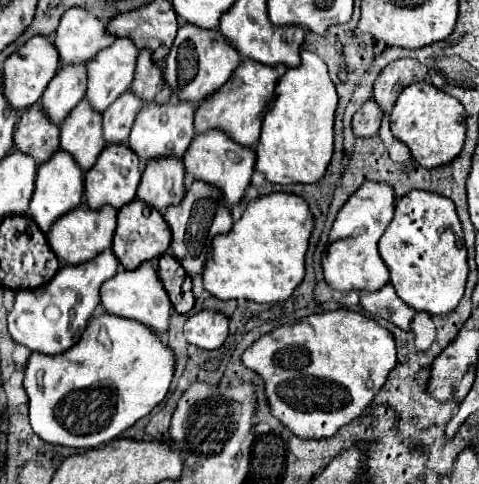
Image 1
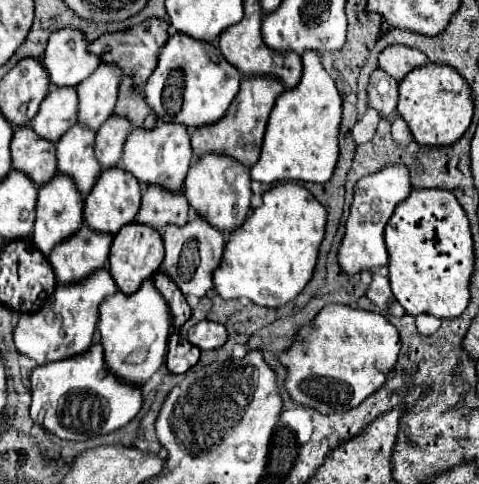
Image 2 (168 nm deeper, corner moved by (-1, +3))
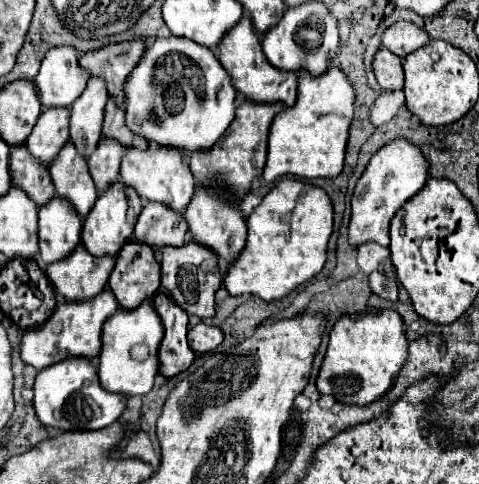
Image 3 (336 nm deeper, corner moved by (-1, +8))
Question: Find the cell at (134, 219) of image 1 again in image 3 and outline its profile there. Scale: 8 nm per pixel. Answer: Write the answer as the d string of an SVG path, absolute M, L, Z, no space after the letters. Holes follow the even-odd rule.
M133 240L125 244L115 260L109 290L123 310L135 310L141 302L151 300L159 290L159 262L153 248L133 244Z

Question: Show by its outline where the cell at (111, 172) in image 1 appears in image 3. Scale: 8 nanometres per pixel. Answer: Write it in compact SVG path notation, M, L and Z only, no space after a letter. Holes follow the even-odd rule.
M121 182L113 184L109 192L99 194L93 210L83 222L83 232L81 232L83 246L93 256L117 256L119 250L131 240L139 214L141 214L141 198L133 194L131 188L123 188Z

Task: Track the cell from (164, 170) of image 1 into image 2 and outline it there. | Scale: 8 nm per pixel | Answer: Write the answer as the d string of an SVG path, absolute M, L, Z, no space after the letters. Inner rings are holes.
M145 185L141 197L141 209L135 221L163 231L165 225L185 225L189 221L189 203L185 193L171 193L163 185Z

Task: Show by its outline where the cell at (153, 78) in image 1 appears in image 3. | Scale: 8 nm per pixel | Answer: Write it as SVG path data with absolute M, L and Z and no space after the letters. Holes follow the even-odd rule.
M113 100L105 106L105 120L103 120L103 138L111 138L121 142L125 148L141 148L145 150L149 144L147 140L141 140L141 136L133 136L129 128L125 128L125 114L121 108L113 104Z

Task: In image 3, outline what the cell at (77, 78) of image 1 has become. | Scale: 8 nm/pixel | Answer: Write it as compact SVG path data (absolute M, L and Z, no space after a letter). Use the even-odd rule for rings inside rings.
M49 108L41 114L37 128L33 128L27 150L45 168L57 158L59 150L69 142L69 108Z

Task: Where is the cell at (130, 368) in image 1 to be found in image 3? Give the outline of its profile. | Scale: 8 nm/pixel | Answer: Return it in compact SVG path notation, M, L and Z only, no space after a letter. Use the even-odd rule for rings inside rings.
M65 360L61 364L53 364L45 372L37 374L35 380L35 398L33 406L37 418L47 428L61 428L61 430L99 430L113 424L127 406L127 396L117 396L105 392L99 386L97 370L89 360Z

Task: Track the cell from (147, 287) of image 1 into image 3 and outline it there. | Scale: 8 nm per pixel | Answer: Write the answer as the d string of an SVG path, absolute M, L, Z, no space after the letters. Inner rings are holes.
M141 304L137 312L121 312L111 316L111 320L103 326L103 348L99 356L99 384L103 390L113 394L125 394L125 396L143 396L153 388L153 380L159 370L159 344L163 340L163 328L161 320L157 320L157 314L153 312L153 304ZM135 344L145 344L149 348L149 356L143 362L137 362L131 358L131 348Z

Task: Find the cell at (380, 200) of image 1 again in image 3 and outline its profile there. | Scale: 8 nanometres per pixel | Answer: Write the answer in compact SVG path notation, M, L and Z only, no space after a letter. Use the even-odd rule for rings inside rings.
M403 136L393 138L377 154L373 154L353 192L349 242L353 246L359 246L363 242L377 242L381 246L389 246L391 218L409 198L413 198L425 186L427 176L429 176L427 158L423 156L419 146L415 146L411 140Z

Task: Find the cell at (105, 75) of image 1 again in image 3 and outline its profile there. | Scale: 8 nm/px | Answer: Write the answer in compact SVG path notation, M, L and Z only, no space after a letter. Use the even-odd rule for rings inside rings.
M89 80L85 92L69 110L71 142L85 160L89 160L101 140L101 120L107 98L109 94L105 92L105 84L101 84L101 80Z

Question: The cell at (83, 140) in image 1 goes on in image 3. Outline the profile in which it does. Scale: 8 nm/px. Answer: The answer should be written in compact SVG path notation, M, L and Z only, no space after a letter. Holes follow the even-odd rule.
M65 144L57 160L53 160L53 164L49 166L49 174L55 184L57 196L69 200L77 216L85 218L97 200L97 188L93 184L93 178L89 176L87 162L77 156L73 144Z

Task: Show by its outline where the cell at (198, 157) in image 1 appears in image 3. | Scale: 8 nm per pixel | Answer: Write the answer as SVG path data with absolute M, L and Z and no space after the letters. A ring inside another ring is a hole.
M197 188L189 208L183 212L183 218L189 226L193 242L213 250L227 266L231 266L245 248L247 226L245 226L245 218L241 216L241 210L229 208L229 204L221 204L221 200L213 200L213 196L209 196L209 192L201 192L201 188Z

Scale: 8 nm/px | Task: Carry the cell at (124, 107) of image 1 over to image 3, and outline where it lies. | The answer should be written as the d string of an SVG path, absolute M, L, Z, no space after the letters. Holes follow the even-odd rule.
M101 140L97 152L89 158L89 172L93 176L97 192L105 192L113 182L119 180L119 164L125 154L121 144L113 144L111 140Z

